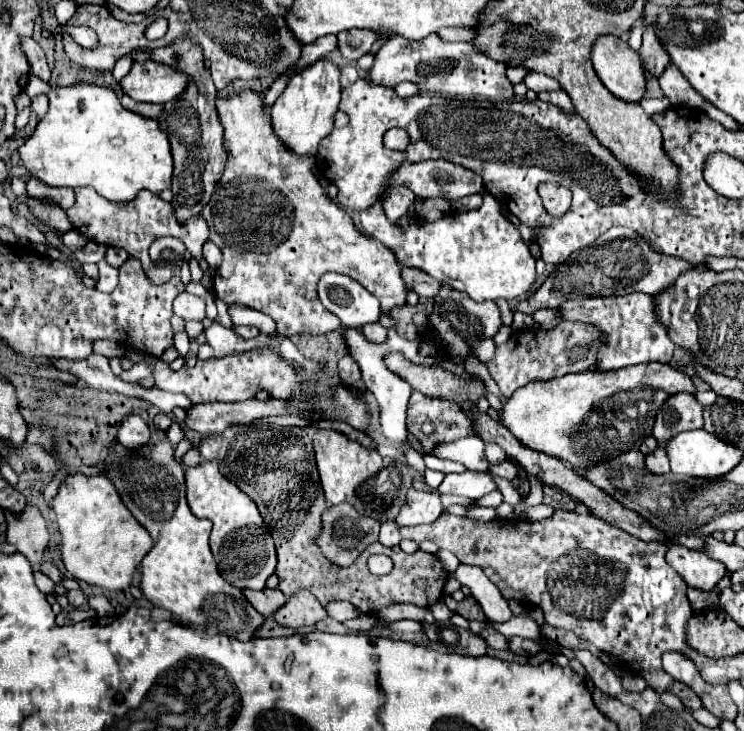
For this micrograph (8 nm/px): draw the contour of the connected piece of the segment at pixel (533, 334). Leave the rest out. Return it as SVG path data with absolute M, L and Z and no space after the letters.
M561 321L557 327L545 331L545 329L529 329L529 331L515 331L509 341L505 341L503 345L497 347L495 357L487 363L487 369L491 373L491 377L495 379L495 383L499 385L499 389L503 391L505 397L511 397L519 387L525 387L531 381L545 381L545 379L553 379L553 377L563 377L567 373L581 373L587 369L593 369L597 365L597 353L601 347L601 339L603 333L589 325L589 323L577 323L577 321Z

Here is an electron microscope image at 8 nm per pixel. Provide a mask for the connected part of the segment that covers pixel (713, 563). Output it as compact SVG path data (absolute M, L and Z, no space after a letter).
M673 545L667 549L667 563L689 587L701 591L711 591L727 575L727 569L721 561L709 559L703 551L693 551L683 545Z

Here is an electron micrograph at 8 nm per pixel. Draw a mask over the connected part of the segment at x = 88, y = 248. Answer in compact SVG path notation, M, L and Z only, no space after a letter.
M89 241L85 247L77 249L73 255L79 263L99 263L105 257L105 251L107 251L107 247L101 247L99 243Z

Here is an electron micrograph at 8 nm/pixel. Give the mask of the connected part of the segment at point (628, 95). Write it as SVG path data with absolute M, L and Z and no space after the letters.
M619 37L597 39L591 51L593 67L601 83L621 101L639 103L645 95L645 69L639 53Z

